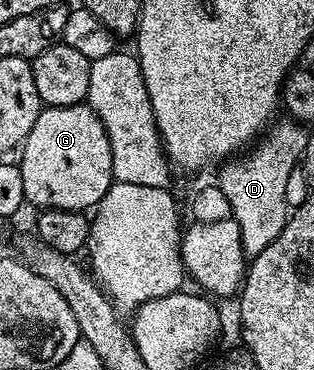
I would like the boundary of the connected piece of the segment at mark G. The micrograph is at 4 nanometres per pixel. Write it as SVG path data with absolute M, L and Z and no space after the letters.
M78 106L76 108L51 108L42 107L39 118L35 118L35 126L31 126L31 134L27 134L25 143L19 149L19 163L23 174L23 194L30 205L34 204L34 209L58 208L59 210L71 210L72 212L85 212L96 209L97 203L107 194L107 190L114 184L112 174L112 154L111 143L108 141L107 130L104 129L103 122L88 106Z

